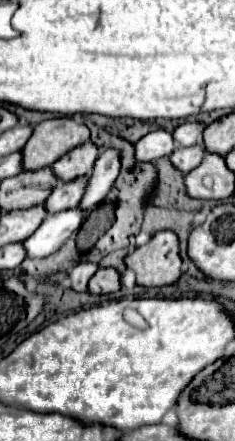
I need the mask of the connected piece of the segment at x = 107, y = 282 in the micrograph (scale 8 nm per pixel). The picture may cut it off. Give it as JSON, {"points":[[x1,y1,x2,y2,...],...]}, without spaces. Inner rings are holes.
{"points":[[102,267,94,273,94,277,88,283,88,291,92,295,104,295,104,293,116,293,120,289,120,275,112,267]]}

